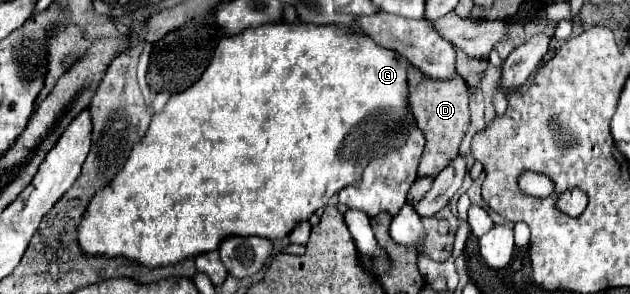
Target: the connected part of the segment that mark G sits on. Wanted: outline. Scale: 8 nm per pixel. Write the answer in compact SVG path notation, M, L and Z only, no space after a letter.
M278 22L264 24L256 28L246 28L236 36L222 38L214 50L210 66L202 74L202 78L190 86L186 92L170 96L166 108L160 114L152 116L150 128L142 142L134 144L124 168L116 174L110 188L98 192L92 198L86 216L78 228L78 242L88 254L104 254L104 256L126 256L142 262L148 268L176 264L184 258L198 256L202 252L216 250L220 240L226 236L262 236L270 240L284 238L296 222L308 220L318 208L326 206L328 200L338 194L346 186L358 184L366 164L386 152L398 150L406 144L410 102L408 102L408 68L406 58L394 50L378 46L370 36L346 32L342 26L316 26L306 22Z

